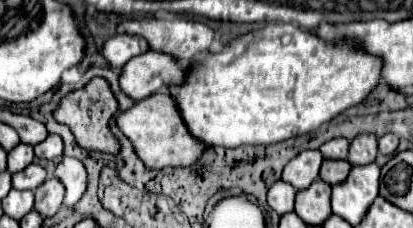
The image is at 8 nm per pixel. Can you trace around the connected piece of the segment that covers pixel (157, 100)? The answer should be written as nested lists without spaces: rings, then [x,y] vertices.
[[[168,92],[152,94],[146,100],[136,102],[128,112],[118,114],[116,122],[118,128],[132,140],[142,162],[150,168],[192,166],[194,162],[198,162],[198,156],[202,156],[202,152],[206,152],[208,148],[202,144],[202,140],[194,140],[194,136],[190,136],[186,122],[178,112],[178,104]]]

